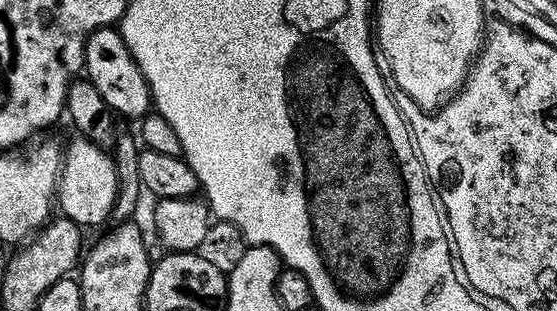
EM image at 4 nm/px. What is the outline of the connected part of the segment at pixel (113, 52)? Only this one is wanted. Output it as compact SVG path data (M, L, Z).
M105 27L88 36L82 73L98 89L98 94L113 114L139 119L153 108L152 92L146 83L146 75L142 75L142 67L138 67L134 55L130 55L130 47L126 47L119 28Z

